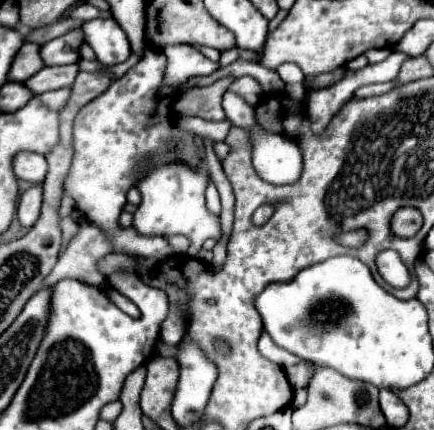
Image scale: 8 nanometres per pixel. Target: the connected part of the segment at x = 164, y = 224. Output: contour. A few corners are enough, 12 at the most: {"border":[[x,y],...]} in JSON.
{"border":[[156,166],[136,184],[142,236],[220,242],[220,216],[204,202],[208,174]]}

